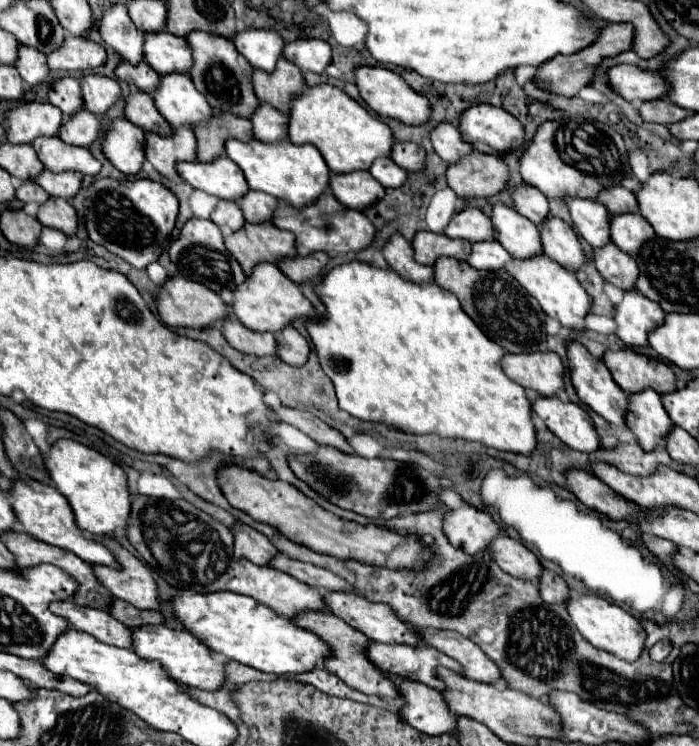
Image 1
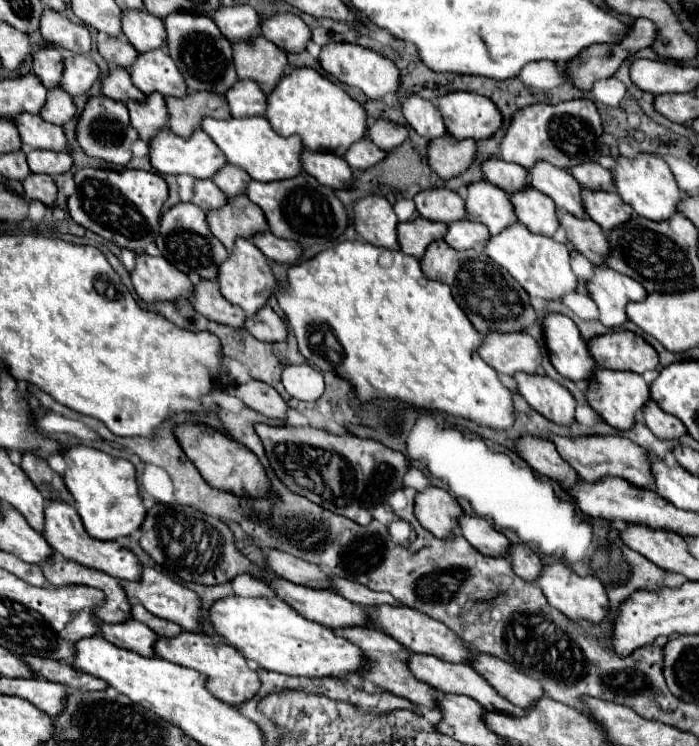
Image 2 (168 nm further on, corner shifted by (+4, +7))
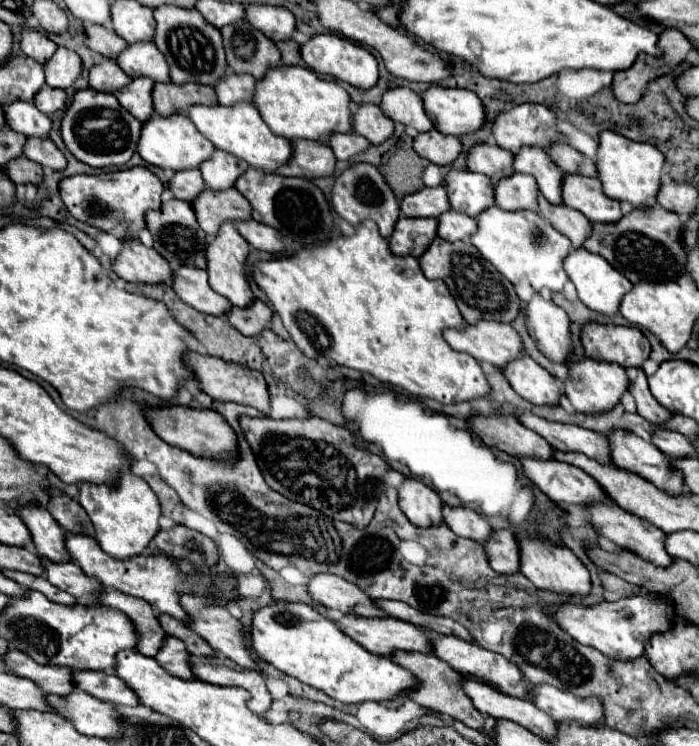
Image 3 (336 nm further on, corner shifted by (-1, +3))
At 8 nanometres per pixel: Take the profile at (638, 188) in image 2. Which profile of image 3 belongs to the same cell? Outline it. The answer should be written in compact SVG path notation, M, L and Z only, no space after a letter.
M614 131L600 133L600 149L596 153L598 179L602 181L604 193L616 201L628 201L632 207L650 209L656 205L660 193L660 173L664 171L664 155L650 143L630 141Z

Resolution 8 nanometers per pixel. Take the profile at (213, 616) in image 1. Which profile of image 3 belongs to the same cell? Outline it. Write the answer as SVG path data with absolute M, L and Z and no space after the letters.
M274 601L252 617L250 629L254 653L274 665L278 671L298 681L322 689L342 703L384 701L416 687L416 679L392 659L374 655L344 635L330 619L322 617L310 605Z

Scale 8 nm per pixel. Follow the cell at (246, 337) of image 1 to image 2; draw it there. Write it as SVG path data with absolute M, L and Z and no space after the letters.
M201 279L193 289L191 303L197 313L205 315L211 321L229 325L233 329L243 329L243 323L247 319L239 307L235 307L233 303L227 303L227 299L223 299L215 281Z

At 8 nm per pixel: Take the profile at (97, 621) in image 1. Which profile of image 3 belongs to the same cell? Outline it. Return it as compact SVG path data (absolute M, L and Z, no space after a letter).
M164 637L160 651L156 653L156 663L160 667L164 667L168 673L172 675L180 675L186 679L192 679L192 671L188 667L188 653L184 643L180 643L180 639L176 637Z

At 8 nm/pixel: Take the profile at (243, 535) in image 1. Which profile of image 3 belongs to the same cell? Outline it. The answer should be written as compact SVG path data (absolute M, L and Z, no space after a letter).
M316 573L310 575L308 579L308 595L330 609L338 609L340 613L354 613L354 615L364 615L364 617L384 617L384 611L380 611L378 607L372 607L372 599L368 595L364 595L354 583L348 583L346 579L340 579L336 575L330 573Z

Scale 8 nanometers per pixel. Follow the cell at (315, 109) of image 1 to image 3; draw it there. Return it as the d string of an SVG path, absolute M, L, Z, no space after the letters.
M280 65L262 81L256 81L256 107L270 125L274 135L294 139L310 139L326 143L334 133L352 133L352 111L350 95L336 81L320 79L308 67Z

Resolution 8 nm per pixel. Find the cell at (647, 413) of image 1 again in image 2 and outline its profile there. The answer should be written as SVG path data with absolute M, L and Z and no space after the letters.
M597 367L593 377L587 383L587 401L591 409L603 417L605 423L609 423L615 429L631 429L635 423L635 411L639 411L651 397L649 387L645 379L639 373L631 371L607 371L603 367Z

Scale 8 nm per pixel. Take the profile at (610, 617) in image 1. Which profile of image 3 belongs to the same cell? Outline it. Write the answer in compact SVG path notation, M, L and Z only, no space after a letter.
M516 535L520 543L520 573L526 575L538 589L546 589L560 595L578 595L586 597L592 591L592 581L586 565L568 549L552 545L544 539L528 539L526 535Z

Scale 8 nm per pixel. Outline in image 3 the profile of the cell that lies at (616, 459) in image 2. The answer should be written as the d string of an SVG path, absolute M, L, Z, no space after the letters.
M528 413L518 415L518 421L524 427L536 431L540 437L544 437L556 451L564 451L564 453L580 451L602 465L614 465L610 457L610 441L602 433L596 433L578 425L550 423Z

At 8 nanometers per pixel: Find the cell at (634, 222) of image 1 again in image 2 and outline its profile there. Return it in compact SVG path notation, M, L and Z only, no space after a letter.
M581 187L581 205L589 219L593 219L603 231L611 231L619 223L625 223L633 209L621 201L617 193L591 191Z

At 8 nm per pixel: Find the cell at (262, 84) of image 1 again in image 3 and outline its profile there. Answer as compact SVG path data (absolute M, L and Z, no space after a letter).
M248 21L234 23L220 29L224 37L226 61L236 75L248 73L254 79L262 79L270 65L280 63L280 51L272 39L256 31Z

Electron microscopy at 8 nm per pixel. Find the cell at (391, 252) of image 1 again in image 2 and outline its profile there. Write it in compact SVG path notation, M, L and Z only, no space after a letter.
M363 197L353 203L355 231L369 243L387 249L399 249L395 227L399 219L385 197Z

